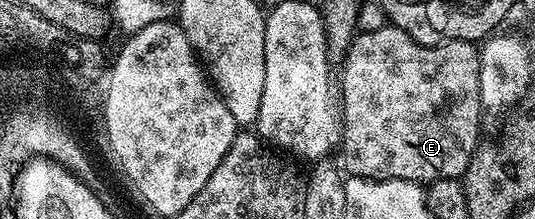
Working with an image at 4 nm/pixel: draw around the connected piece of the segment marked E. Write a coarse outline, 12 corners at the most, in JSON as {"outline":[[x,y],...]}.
{"outline":[[360,31],[341,57],[343,164],[462,177],[479,48]]}

